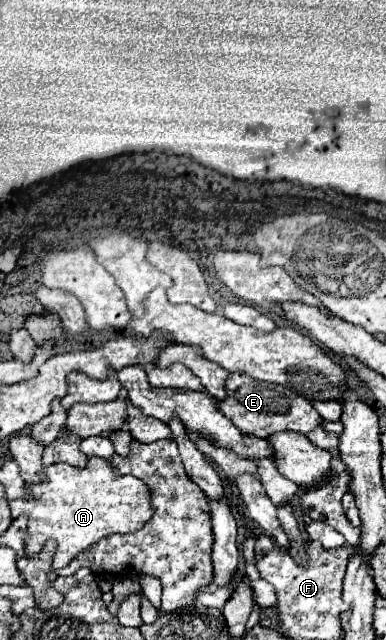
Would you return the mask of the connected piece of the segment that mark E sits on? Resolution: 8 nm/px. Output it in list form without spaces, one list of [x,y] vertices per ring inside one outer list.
[[[232,373],[228,381],[228,397],[220,403],[224,413],[232,419],[232,423],[244,431],[252,433],[256,437],[270,437],[272,433],[278,431],[296,431],[304,433],[308,439],[312,439],[318,447],[326,451],[334,451],[338,447],[338,435],[330,435],[322,425],[324,419],[318,415],[318,411],[312,407],[310,401],[306,401],[300,395],[292,395],[288,389],[278,387],[278,385],[268,385],[264,381],[256,381],[248,375]]]

